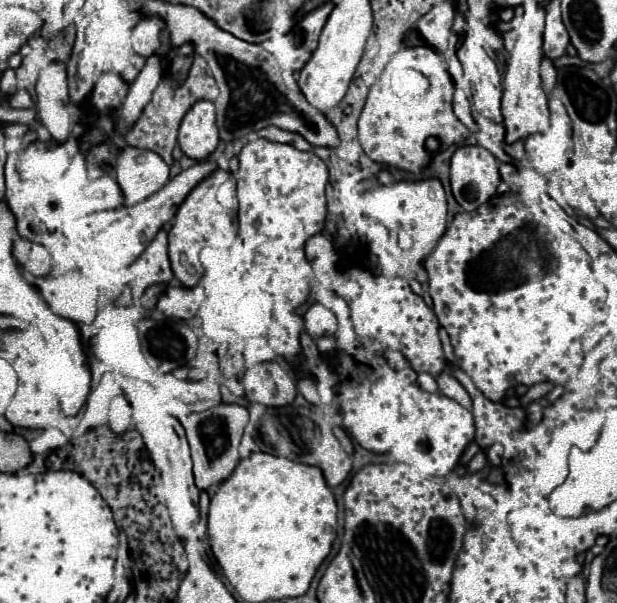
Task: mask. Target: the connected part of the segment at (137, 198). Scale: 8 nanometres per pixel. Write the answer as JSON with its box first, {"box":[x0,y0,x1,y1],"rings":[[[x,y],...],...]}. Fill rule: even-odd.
{"box":[114,145,170,205],"rings":[[[122,145],[116,153],[114,171],[118,185],[124,191],[126,205],[136,205],[156,193],[168,181],[170,169],[160,155]]]}

